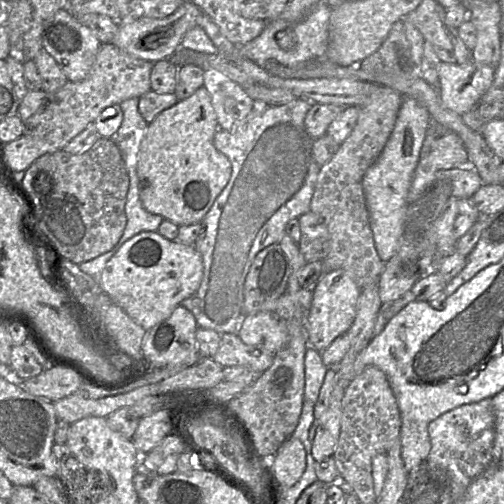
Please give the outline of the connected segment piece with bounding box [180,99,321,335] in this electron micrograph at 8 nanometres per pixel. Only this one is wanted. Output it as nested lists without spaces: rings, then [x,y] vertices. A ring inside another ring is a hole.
[[[298,99],[279,106],[254,108],[250,115],[231,130],[219,128],[216,132],[214,146],[229,159],[232,173],[228,184],[200,222],[203,231],[193,244],[202,257],[203,277],[199,288],[180,305],[193,314],[197,327],[211,329],[219,334],[238,335],[246,316],[243,312],[244,282],[255,256],[271,244],[280,244],[287,223],[310,211],[321,169],[313,157],[314,140],[304,125],[311,107],[307,100]]]

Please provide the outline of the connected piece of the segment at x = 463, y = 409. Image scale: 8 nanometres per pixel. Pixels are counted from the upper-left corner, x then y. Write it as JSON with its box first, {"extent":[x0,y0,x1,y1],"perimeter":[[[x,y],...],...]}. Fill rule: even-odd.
{"extent":[426,398,495,501],"perimeter":[[[491,398],[482,399],[479,402],[464,404],[440,415],[428,425],[431,441],[431,451],[426,460],[446,470],[452,482],[452,496],[458,501],[466,492],[471,481],[481,475],[487,469],[487,461],[492,462],[491,446],[495,437],[495,413]],[[459,455],[463,456],[460,467],[456,460]]]}

